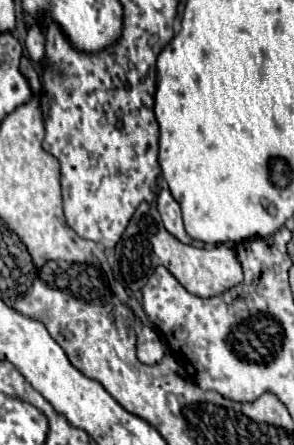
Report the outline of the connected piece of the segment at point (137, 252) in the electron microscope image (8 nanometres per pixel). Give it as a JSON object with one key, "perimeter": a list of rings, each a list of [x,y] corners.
{"perimeter":[[[141,203],[129,221],[121,241],[115,247],[115,265],[113,271],[121,275],[125,289],[139,299],[141,289],[147,285],[149,277],[157,267],[165,267],[189,293],[199,297],[215,297],[223,291],[239,285],[243,281],[241,267],[235,259],[235,249],[231,245],[215,245],[211,249],[197,249],[193,245],[183,245],[175,239],[161,221],[159,211],[153,203]]]}

